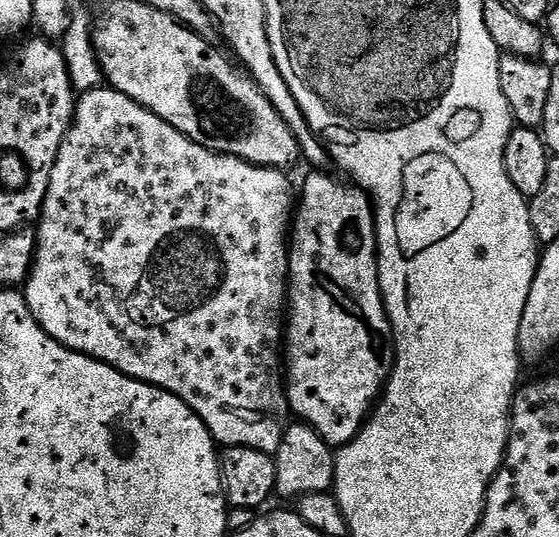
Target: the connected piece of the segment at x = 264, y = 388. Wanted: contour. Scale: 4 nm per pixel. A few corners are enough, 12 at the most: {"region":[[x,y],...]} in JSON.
{"region":[[77,99],[23,283],[276,455],[284,169]]}

